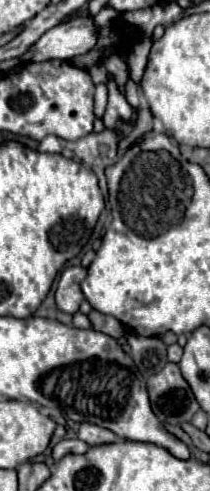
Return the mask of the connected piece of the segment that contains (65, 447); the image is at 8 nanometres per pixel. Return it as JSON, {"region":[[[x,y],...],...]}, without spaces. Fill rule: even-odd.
{"region":[[[72,438],[72,440],[60,440],[54,448],[52,448],[52,458],[54,460],[60,460],[62,456],[66,454],[84,454],[90,446],[78,438]]]}

